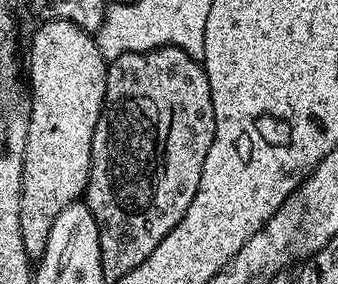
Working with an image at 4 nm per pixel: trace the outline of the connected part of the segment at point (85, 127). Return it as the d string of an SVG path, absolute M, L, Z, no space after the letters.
M48 18L45 21L32 36L28 56L26 52L26 76L32 79L32 88L30 84L26 154L22 166L22 242L26 246L29 260L33 262L39 261L44 255L54 218L58 218L58 214L62 214L66 206L77 203L88 188L90 150L108 77L108 64L89 33L83 32L77 24L72 24L69 20Z

